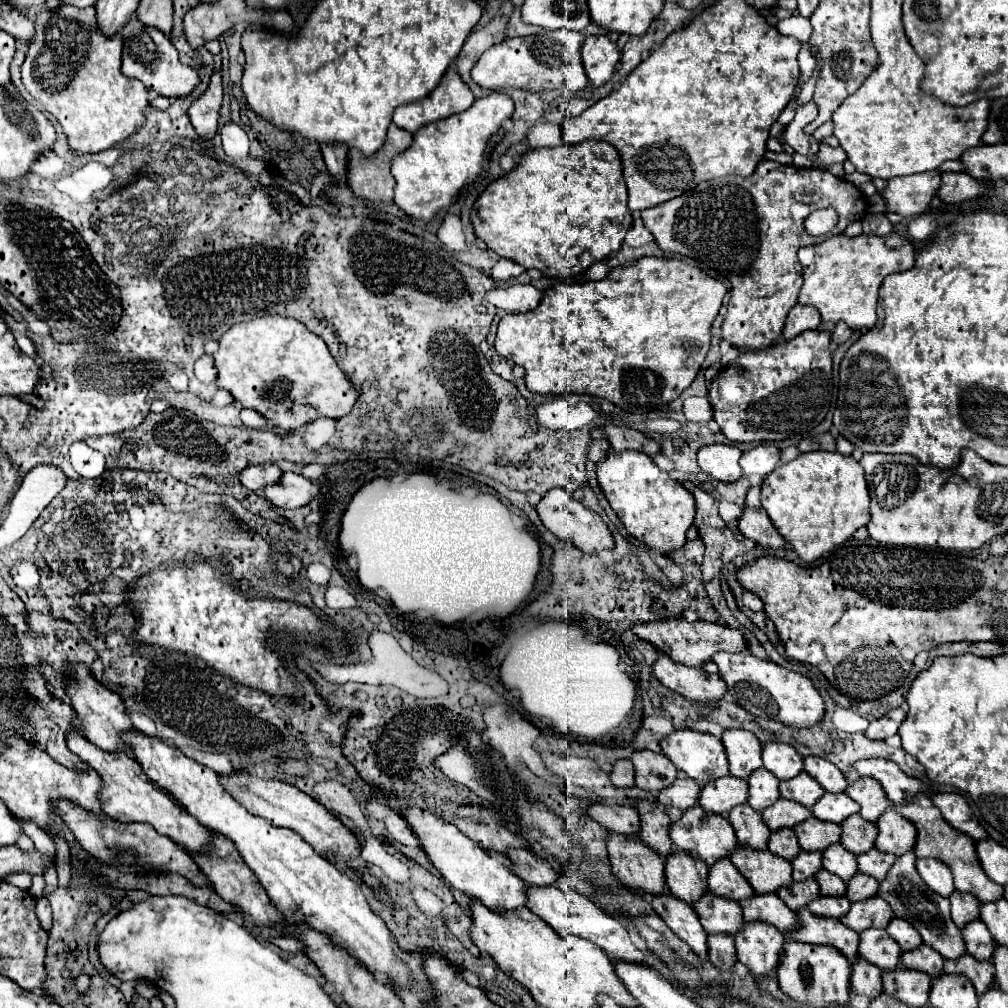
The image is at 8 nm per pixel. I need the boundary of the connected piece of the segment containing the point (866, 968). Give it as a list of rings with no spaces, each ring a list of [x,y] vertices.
[[[856,960],[852,964],[852,992],[868,996],[868,998],[878,998],[884,988],[882,988],[882,972],[874,964],[868,964],[866,960]]]

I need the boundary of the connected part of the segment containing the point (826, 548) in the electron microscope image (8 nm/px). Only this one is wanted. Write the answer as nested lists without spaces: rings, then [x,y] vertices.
[[[808,452],[800,454],[796,460],[782,464],[776,472],[770,472],[762,482],[762,508],[768,512],[776,530],[786,538],[786,542],[794,544],[796,554],[802,562],[812,564],[824,554],[828,554],[834,546],[844,544],[858,528],[868,524],[868,486],[864,480],[864,470],[852,456],[842,456],[840,452]]]

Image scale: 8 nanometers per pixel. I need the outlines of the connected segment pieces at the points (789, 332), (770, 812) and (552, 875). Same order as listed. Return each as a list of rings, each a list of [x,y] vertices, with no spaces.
[[[796,304],[796,306],[790,310],[788,318],[786,318],[786,326],[784,326],[784,334],[782,334],[782,336],[784,336],[786,340],[792,340],[792,338],[796,338],[800,332],[804,332],[804,330],[818,328],[820,322],[822,322],[822,320],[820,320],[820,314],[816,312],[816,308]]]
[[[780,798],[776,804],[772,804],[772,808],[766,808],[762,812],[762,820],[772,832],[780,828],[794,828],[796,824],[808,820],[810,816],[812,816],[812,810],[784,798]]]
[[[510,848],[508,858],[512,862],[512,872],[528,884],[550,886],[560,878],[560,872],[546,858],[540,860],[526,848]]]

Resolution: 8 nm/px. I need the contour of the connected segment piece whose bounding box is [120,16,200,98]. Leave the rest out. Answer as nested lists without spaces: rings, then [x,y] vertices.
[[[136,16],[128,22],[126,28],[122,28],[122,40],[124,40],[124,50],[122,50],[122,72],[128,78],[136,78],[142,84],[146,84],[146,88],[152,88],[156,94],[166,96],[166,98],[186,98],[194,92],[196,84],[200,82],[198,74],[180,64],[178,60],[178,52],[172,46],[172,42],[168,40],[168,36],[164,36],[162,32],[156,32],[154,28],[144,28]]]

